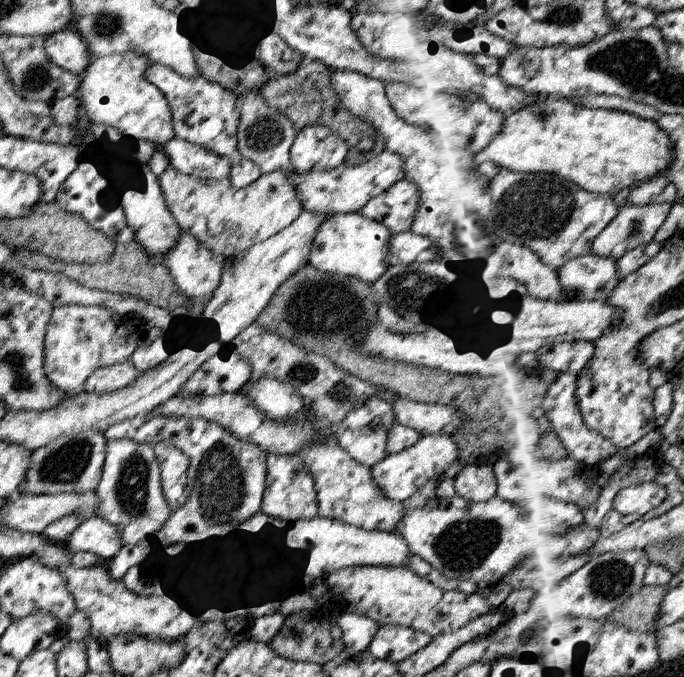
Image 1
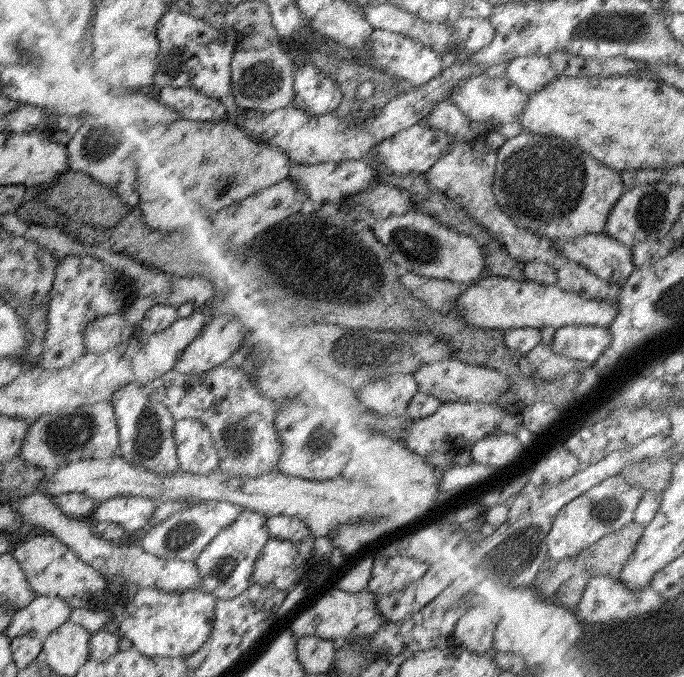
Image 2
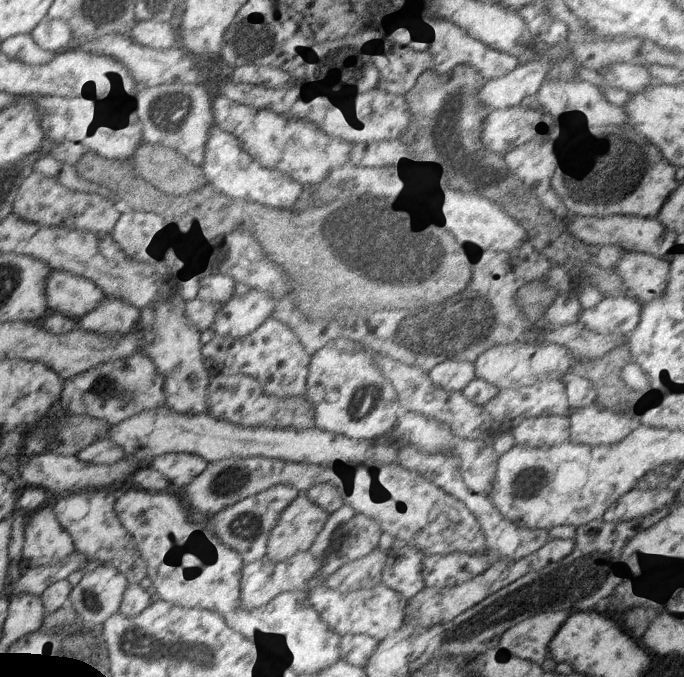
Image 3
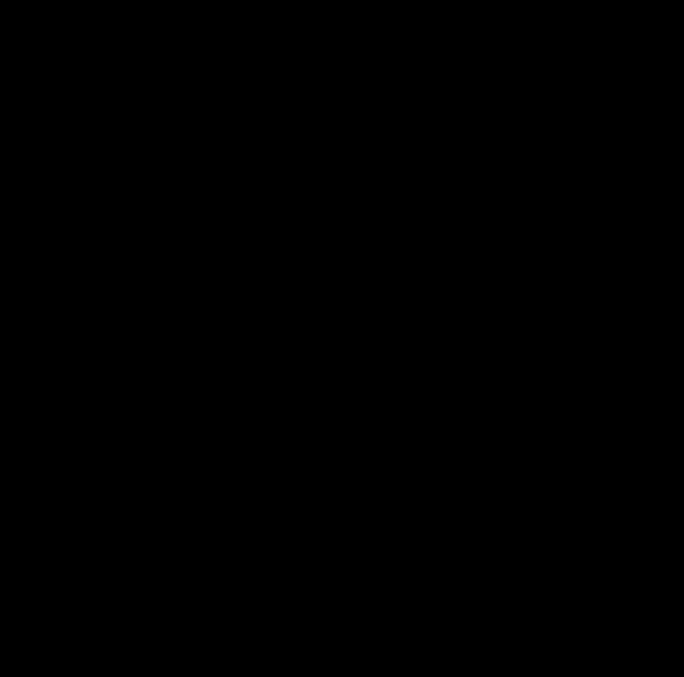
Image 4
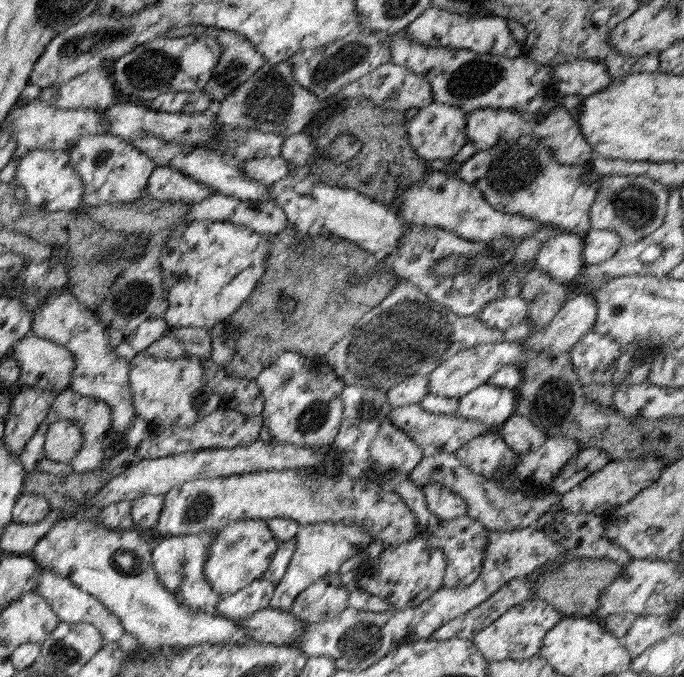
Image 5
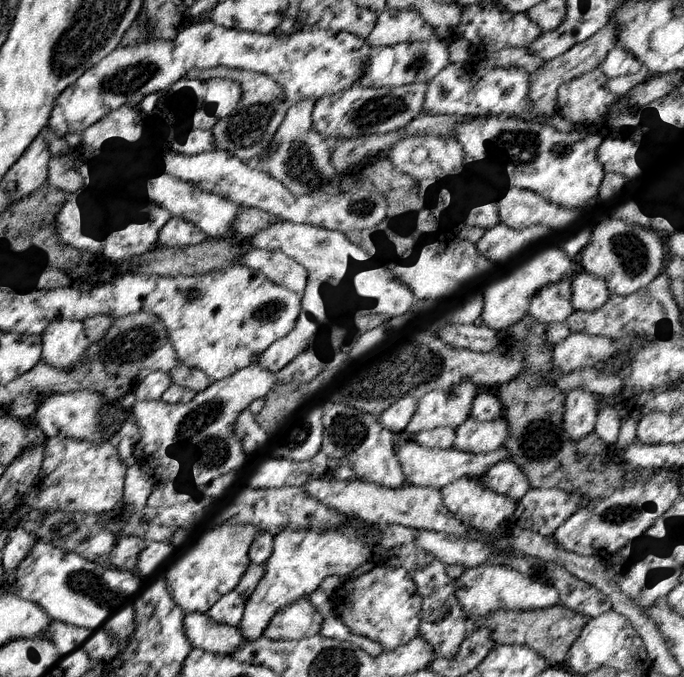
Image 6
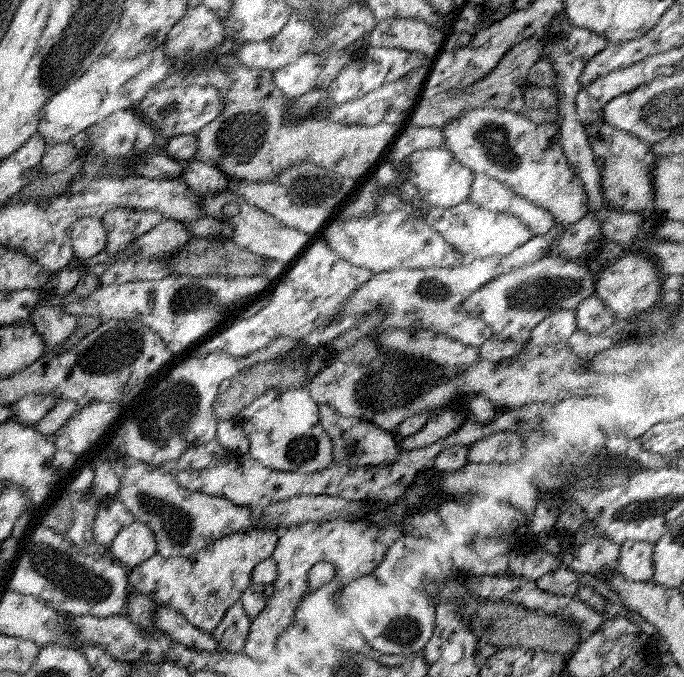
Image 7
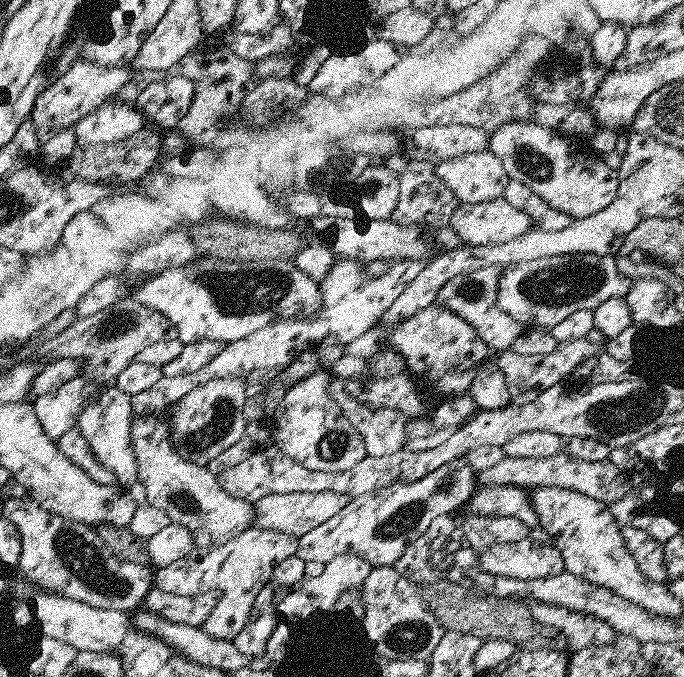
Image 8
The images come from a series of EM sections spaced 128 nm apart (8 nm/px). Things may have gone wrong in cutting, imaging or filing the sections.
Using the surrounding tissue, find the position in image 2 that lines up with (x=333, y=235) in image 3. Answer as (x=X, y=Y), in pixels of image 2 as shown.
(x=267, y=255)

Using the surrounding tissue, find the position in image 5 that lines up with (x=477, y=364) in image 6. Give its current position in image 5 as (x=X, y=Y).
(x=494, y=334)

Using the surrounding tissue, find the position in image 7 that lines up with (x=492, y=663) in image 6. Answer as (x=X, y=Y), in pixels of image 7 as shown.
(x=502, y=663)

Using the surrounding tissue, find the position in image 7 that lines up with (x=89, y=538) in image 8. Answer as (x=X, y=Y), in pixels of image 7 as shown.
(x=59, y=536)

